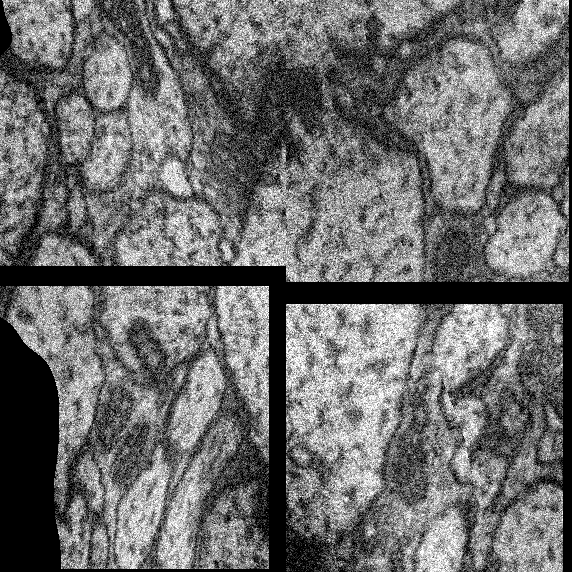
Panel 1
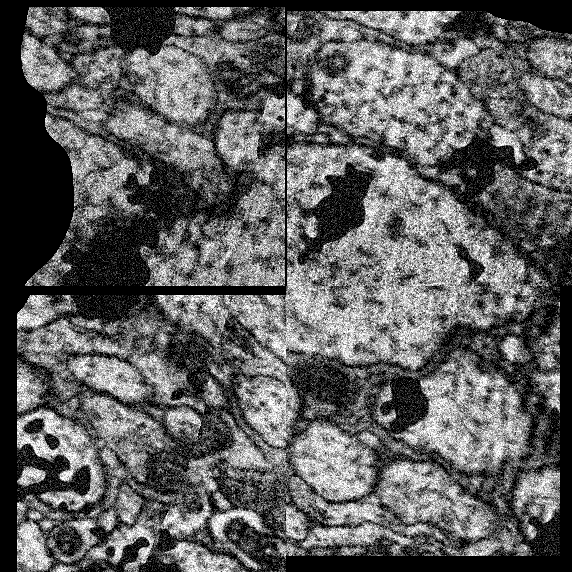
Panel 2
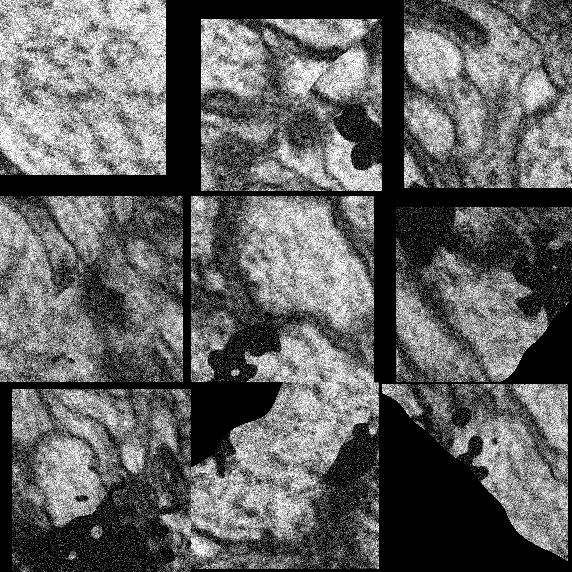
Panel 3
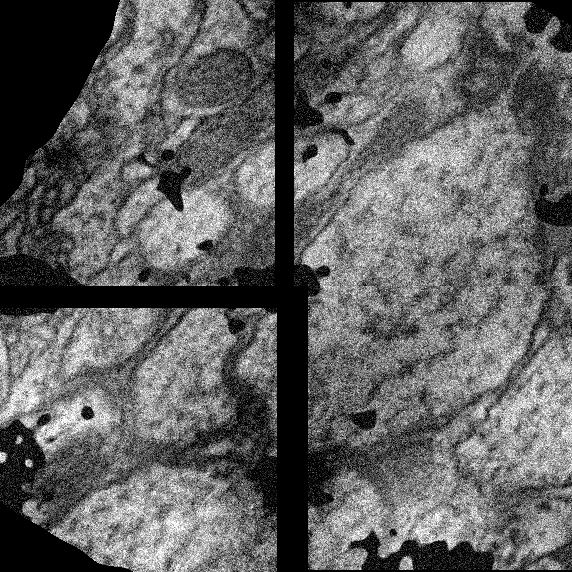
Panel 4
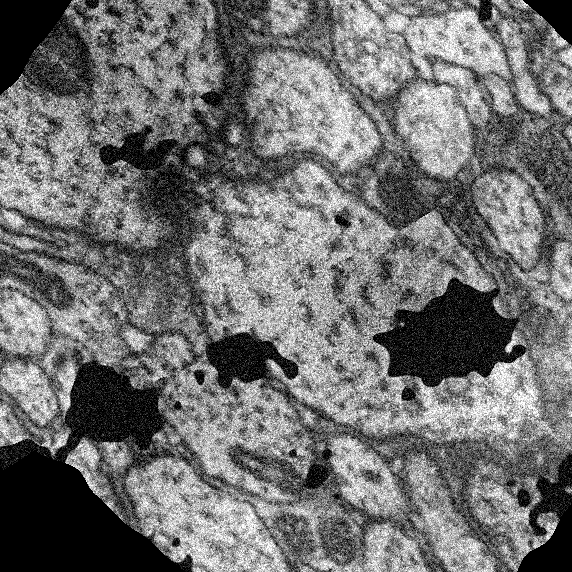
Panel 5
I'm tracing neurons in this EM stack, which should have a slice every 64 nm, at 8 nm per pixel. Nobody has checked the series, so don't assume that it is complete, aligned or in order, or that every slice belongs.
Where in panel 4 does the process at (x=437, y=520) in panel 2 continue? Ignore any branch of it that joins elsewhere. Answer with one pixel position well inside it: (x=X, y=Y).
(x=117, y=324)

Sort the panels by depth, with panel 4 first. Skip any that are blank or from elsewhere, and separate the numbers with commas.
4, 5, 1, 3, 2

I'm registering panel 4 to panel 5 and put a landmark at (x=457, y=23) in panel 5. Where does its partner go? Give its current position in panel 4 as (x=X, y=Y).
(x=69, y=228)

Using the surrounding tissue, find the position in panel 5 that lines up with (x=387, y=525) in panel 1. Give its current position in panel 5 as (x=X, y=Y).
(x=555, y=370)

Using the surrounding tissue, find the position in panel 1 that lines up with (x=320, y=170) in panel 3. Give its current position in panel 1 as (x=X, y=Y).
(x=113, y=506)

